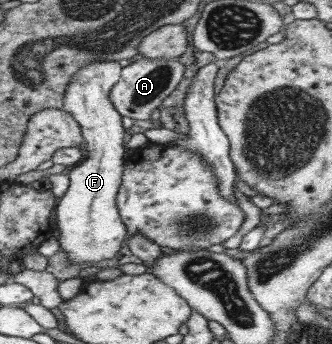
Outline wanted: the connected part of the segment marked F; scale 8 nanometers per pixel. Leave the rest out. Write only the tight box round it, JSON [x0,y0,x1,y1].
[54,62,130,264]

